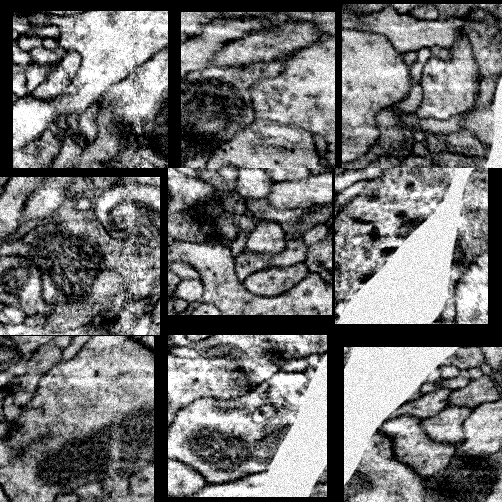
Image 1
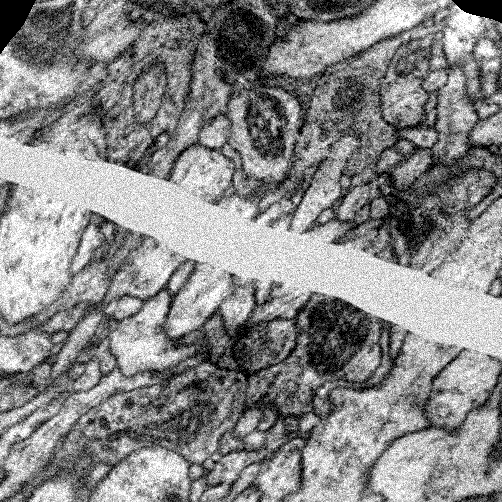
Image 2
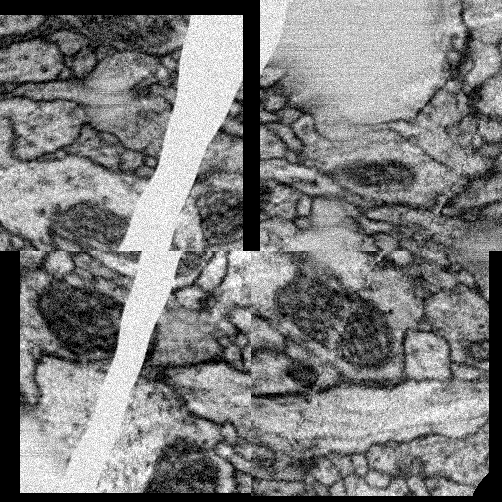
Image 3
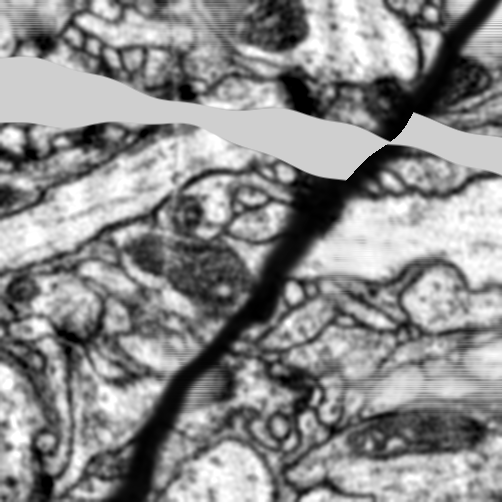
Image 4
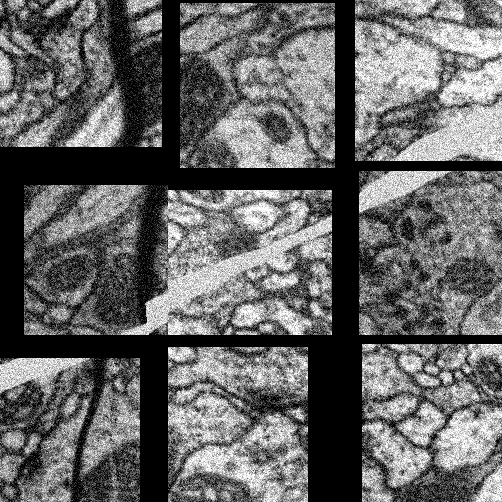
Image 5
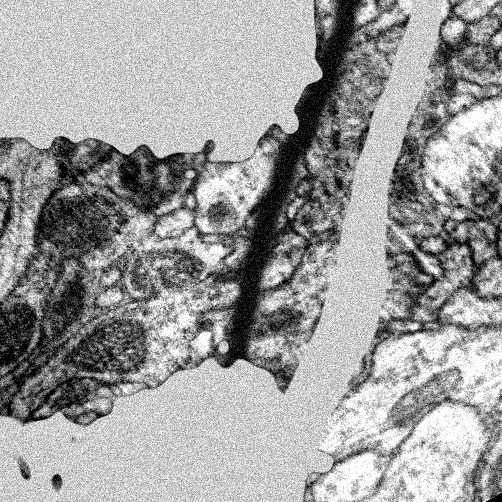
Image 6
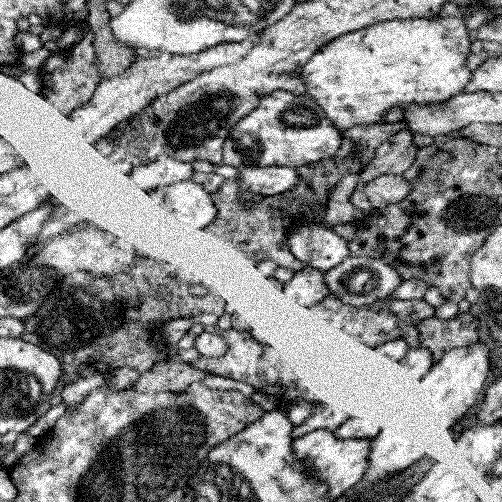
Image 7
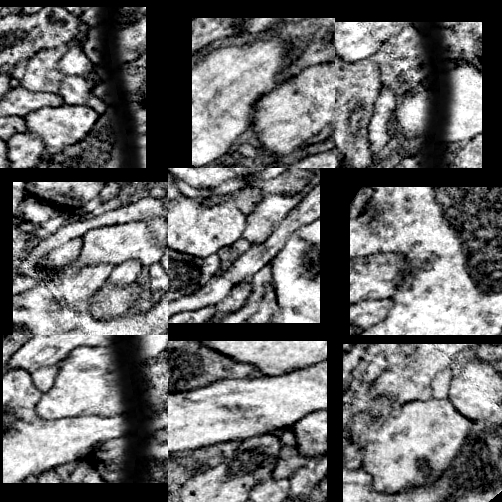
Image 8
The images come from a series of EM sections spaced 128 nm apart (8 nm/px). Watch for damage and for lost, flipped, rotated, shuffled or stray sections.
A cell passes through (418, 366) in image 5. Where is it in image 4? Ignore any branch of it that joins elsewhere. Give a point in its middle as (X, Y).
(354, 402)

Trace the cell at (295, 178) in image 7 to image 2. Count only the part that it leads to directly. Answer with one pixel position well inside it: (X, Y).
(138, 344)

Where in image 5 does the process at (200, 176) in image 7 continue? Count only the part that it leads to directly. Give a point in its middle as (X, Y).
(186, 217)

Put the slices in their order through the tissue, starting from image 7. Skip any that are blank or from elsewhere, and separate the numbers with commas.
7, 5, 1, 6, 2, 8, 4, 3

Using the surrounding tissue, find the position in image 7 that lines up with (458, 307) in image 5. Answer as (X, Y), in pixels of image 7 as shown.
(463, 240)

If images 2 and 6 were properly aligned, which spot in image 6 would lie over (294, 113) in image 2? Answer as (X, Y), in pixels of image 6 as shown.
(139, 289)

